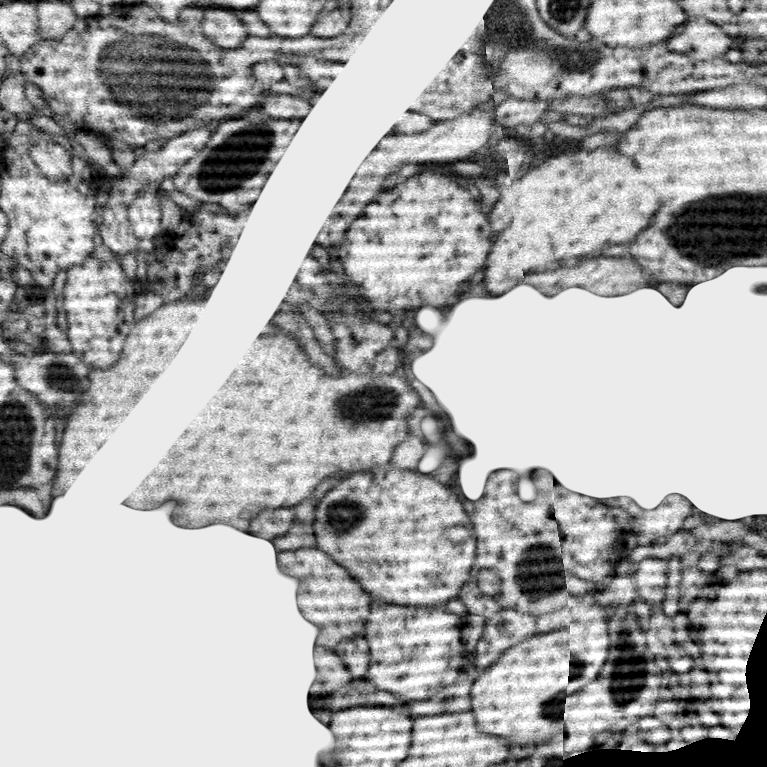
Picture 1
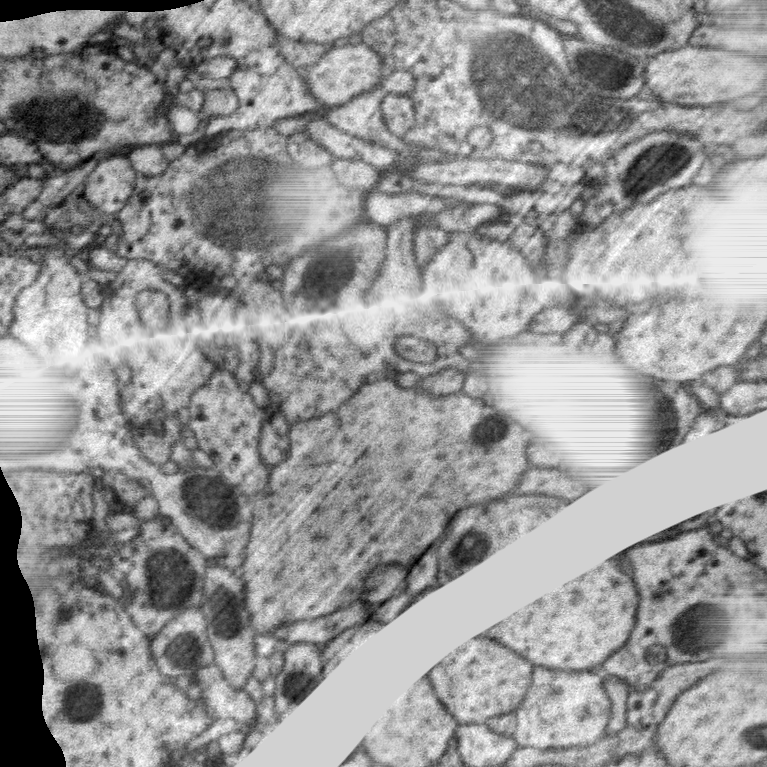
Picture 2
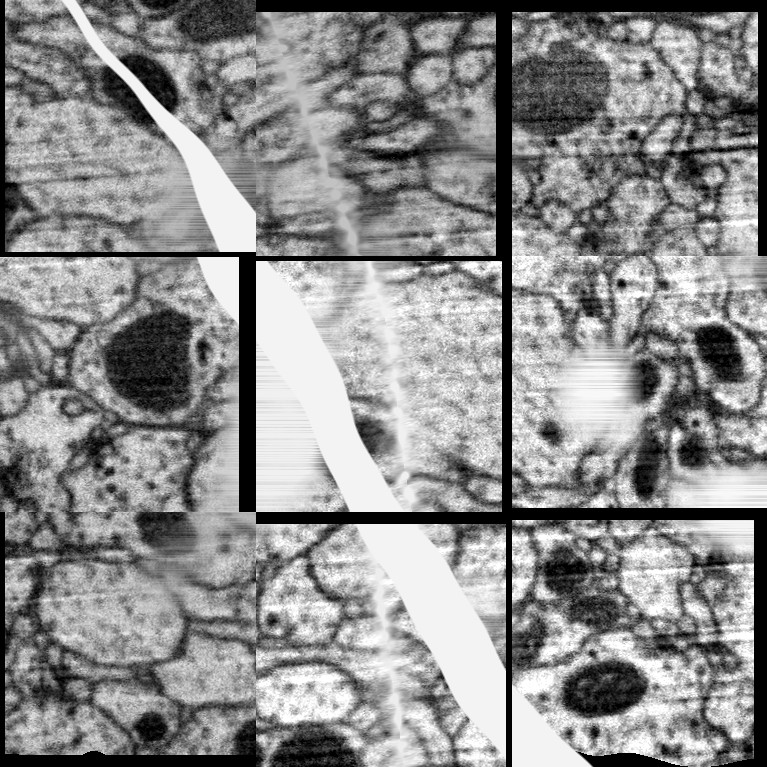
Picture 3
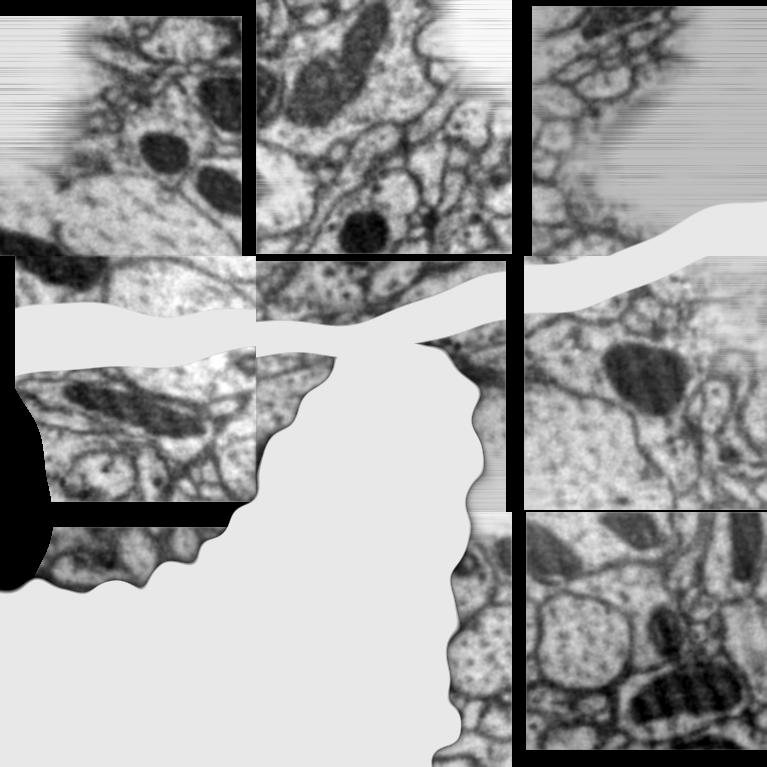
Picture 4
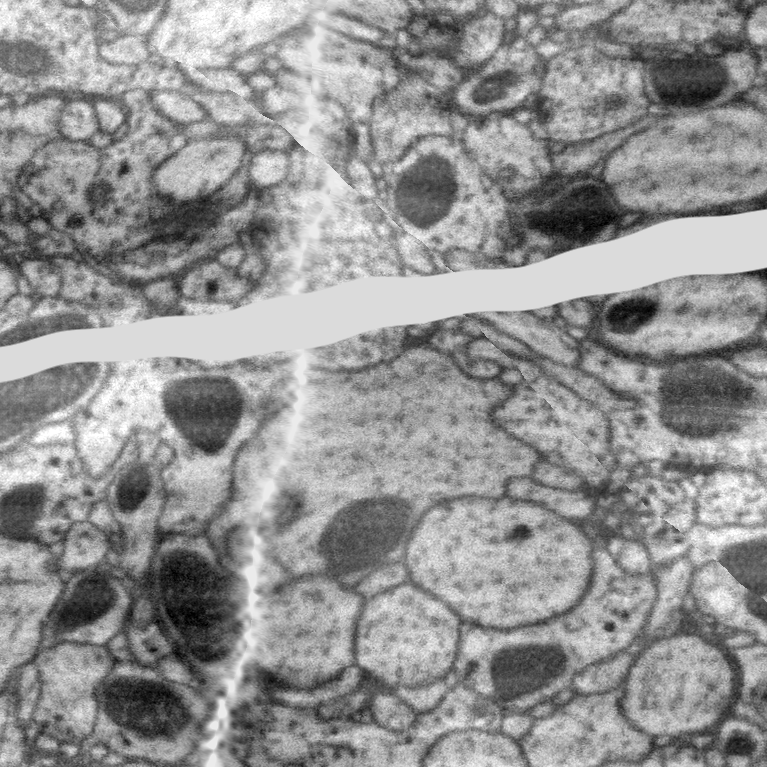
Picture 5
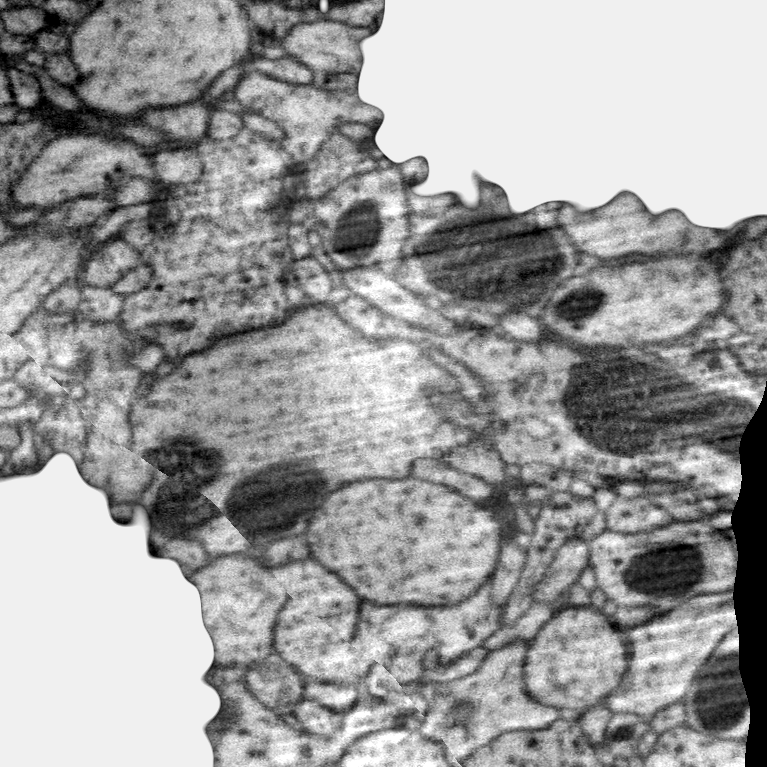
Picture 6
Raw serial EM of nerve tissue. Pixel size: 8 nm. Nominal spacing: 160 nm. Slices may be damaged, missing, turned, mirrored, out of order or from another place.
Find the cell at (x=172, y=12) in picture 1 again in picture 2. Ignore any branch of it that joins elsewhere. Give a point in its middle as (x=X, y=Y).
(x=231, y=24)

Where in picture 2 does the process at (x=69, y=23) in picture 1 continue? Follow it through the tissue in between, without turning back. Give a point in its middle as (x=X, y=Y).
(x=149, y=160)

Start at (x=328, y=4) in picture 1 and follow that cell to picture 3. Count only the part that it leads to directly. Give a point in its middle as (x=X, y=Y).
(x=387, y=52)

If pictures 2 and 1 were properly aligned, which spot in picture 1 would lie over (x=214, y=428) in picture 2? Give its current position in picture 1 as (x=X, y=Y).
(x=75, y=313)

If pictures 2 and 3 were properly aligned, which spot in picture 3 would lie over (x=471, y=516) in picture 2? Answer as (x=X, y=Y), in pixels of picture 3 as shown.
(x=372, y=411)

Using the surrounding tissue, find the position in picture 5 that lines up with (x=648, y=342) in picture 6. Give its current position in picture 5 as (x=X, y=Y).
(x=721, y=342)

